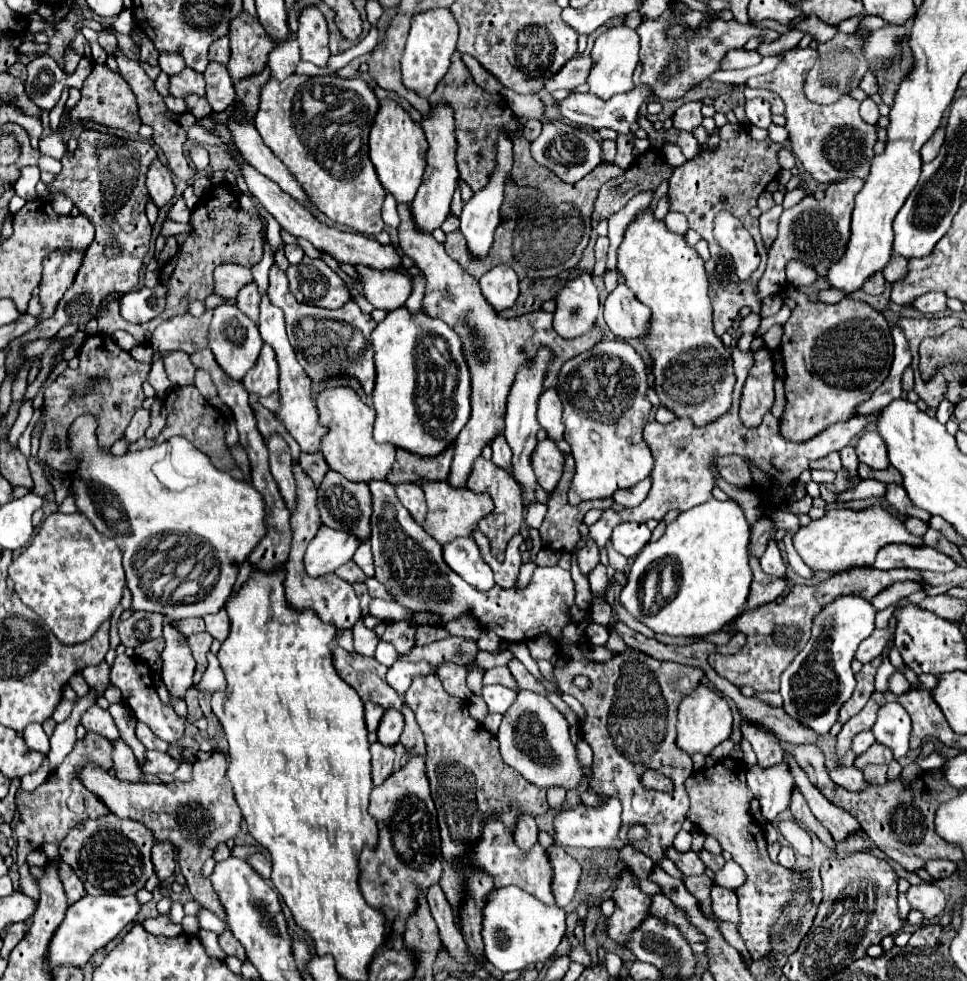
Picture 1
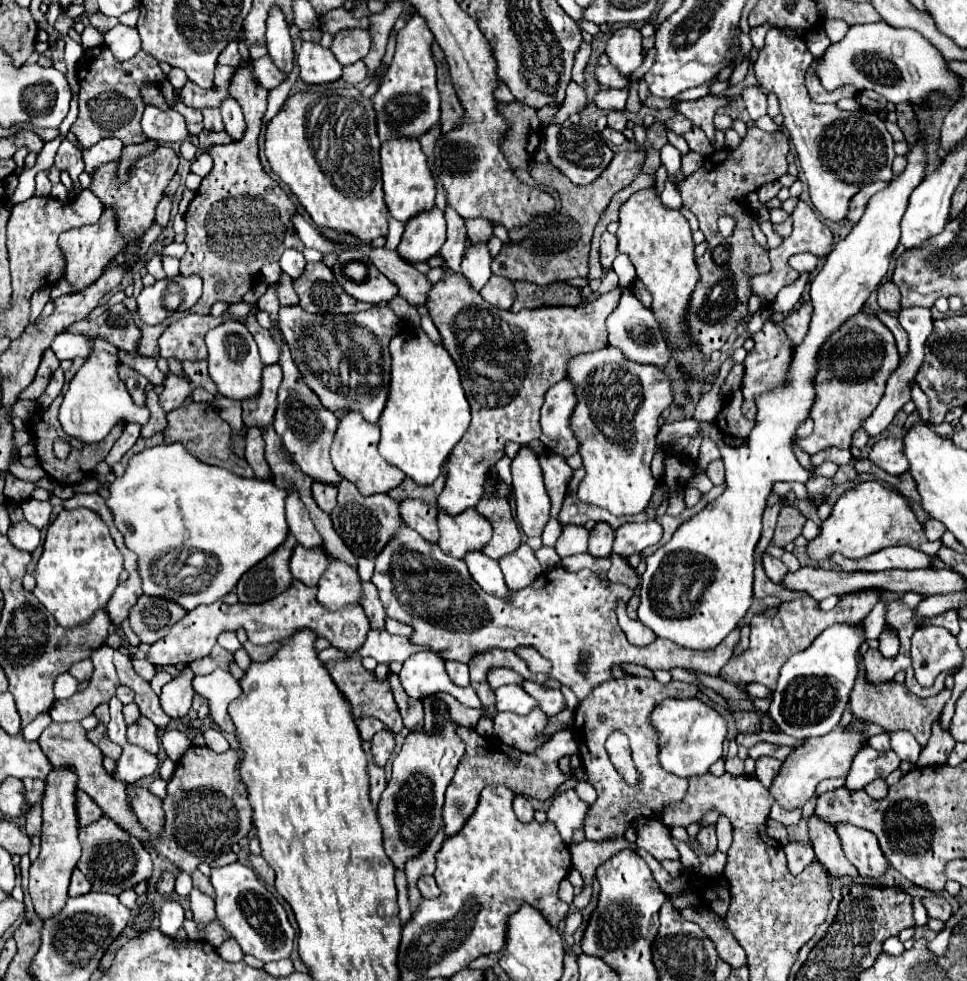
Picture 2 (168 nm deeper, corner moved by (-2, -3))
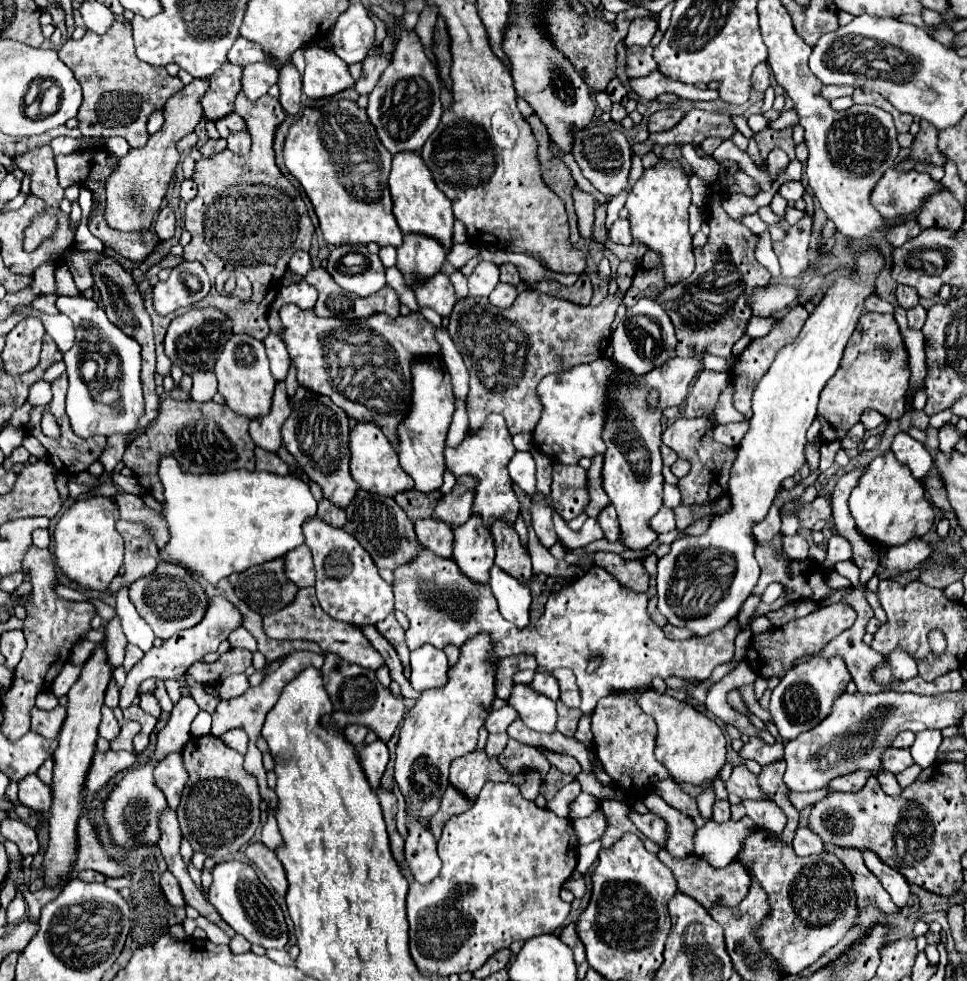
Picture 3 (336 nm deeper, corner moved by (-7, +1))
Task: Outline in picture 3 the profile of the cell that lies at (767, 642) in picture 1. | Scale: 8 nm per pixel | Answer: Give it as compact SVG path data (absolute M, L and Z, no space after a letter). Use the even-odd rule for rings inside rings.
M831 603L831 605L823 605L819 609L815 609L813 613L805 615L805 617L797 617L797 619L791 619L783 625L773 625L771 629L751 637L751 645L747 649L747 655L745 655L745 661L749 663L749 667L763 679L781 679L789 669L791 665L803 657L805 653L807 655L813 655L813 653L819 653L831 639L835 639L837 635L841 635L845 629L849 629L853 623L855 623L855 609L847 603Z

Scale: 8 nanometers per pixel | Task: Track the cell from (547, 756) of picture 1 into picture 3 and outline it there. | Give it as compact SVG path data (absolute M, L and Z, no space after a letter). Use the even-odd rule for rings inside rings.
M509 705L501 707L501 709L495 709L489 713L489 717L485 719L485 727L489 733L501 733L505 731L513 721L517 719L517 711Z

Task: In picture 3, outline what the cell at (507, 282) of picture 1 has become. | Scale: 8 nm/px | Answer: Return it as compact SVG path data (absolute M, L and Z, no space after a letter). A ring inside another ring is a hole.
M497 283L497 287L489 295L489 301L491 301L491 305L505 309L505 307L511 307L513 305L513 301L517 299L517 295L519 295L517 293L517 287L507 285L507 283Z

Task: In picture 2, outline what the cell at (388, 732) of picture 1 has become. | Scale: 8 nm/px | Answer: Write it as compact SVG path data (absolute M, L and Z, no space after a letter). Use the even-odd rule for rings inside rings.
M382 729L380 733L374 735L374 739L372 739L372 751L370 753L372 753L372 759L374 759L374 763L378 767L386 765L392 749L394 749L394 735L388 733L388 729Z

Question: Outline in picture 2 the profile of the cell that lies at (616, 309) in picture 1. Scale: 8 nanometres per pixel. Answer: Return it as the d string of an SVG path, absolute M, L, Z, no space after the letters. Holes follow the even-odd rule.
M630 289L622 293L620 305L614 309L614 313L608 317L608 343L612 347L618 347L622 355L632 361L632 363L642 363L642 365L654 365L654 367L666 367L672 361L672 353L664 341L660 323L656 321L654 313L646 309Z

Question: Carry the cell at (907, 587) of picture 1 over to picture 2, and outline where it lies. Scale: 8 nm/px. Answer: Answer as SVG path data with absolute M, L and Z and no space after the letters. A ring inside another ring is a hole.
M882 601L868 613L868 617L862 621L862 625L864 625L864 631L866 631L866 639L878 639L878 635L882 633L882 627L886 625Z

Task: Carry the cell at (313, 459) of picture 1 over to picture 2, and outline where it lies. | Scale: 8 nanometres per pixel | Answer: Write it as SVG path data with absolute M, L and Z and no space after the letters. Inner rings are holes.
M314 481L312 497L324 513L332 513L332 509L336 507L336 489L332 489L332 485L320 485L318 481Z

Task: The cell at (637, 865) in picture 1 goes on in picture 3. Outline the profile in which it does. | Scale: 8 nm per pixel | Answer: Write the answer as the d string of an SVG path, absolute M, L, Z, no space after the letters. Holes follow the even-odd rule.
M661 849L657 853L659 861L665 863L675 879L677 879L677 889L689 897L693 897L695 901L699 901L705 909L713 907L713 905L725 905L725 907L735 907L737 903L741 903L747 893L749 893L749 885L751 885L751 877L749 873L745 871L745 867L741 863L729 863L727 867L723 869L715 869L711 867L707 861L703 861L701 857L697 855L691 855L691 857L685 857L685 859L677 859L677 857L671 857L665 849Z

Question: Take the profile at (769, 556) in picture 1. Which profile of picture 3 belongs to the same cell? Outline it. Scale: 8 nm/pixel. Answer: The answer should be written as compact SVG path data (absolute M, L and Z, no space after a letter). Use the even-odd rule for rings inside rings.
M801 535L783 537L783 551L789 559L795 559L795 561L807 559L807 549L809 549L809 545Z

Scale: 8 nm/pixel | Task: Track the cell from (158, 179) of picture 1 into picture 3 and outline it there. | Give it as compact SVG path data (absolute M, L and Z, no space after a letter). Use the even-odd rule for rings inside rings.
M161 209L153 227L155 227L159 239L173 237L173 233L175 233L175 213L173 213L173 209Z

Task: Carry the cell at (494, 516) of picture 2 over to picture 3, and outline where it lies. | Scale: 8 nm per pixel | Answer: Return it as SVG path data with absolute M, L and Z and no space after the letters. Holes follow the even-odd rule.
M495 521L491 533L497 549L495 565L519 579L521 583L527 583L531 579L531 555L521 545L515 527L507 521Z

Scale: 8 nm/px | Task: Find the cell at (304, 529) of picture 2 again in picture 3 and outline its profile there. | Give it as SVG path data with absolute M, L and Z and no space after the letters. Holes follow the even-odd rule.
M315 515L305 521L303 535L313 553L317 569L317 601L327 615L355 625L375 625L377 621L383 621L389 613L393 613L391 585L379 577L377 565L373 563L369 553L357 541L353 541L349 533L325 525L325 521L319 521L319 517Z

